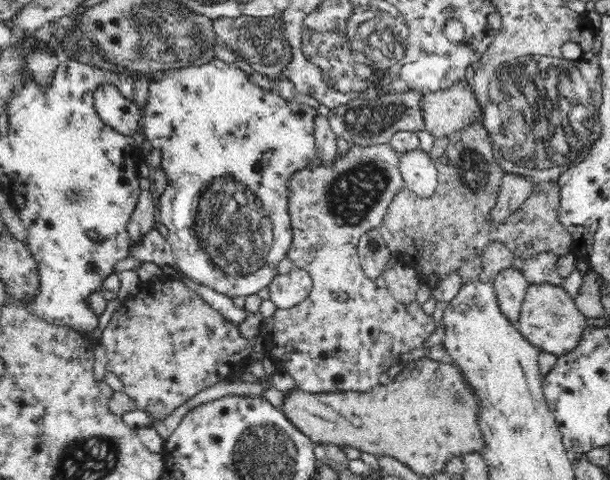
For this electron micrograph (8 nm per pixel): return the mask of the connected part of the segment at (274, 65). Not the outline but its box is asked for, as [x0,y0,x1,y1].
[212,16,292,80]

